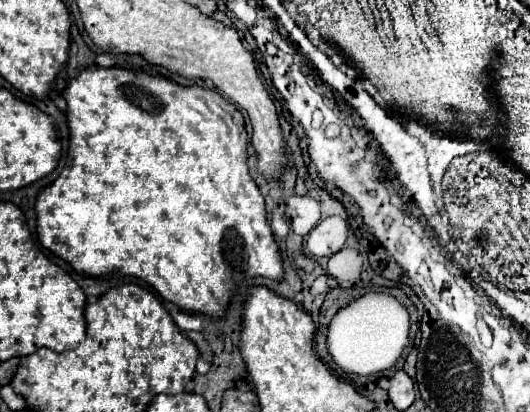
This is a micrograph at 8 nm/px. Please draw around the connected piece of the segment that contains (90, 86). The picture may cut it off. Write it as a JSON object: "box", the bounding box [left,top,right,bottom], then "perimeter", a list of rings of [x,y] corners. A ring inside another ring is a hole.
{"box":[35,67,283,317],"perimeter":[[[83,67],[77,71],[75,77],[67,79],[65,89],[61,91],[61,97],[67,101],[65,117],[69,125],[69,157],[71,167],[65,165],[61,175],[47,187],[43,187],[35,201],[35,213],[37,213],[37,235],[45,249],[65,259],[77,273],[83,275],[105,275],[115,269],[119,269],[125,275],[133,275],[137,279],[147,281],[163,299],[179,305],[185,311],[191,313],[209,313],[217,317],[217,313],[225,313],[227,301],[231,297],[231,291],[235,289],[235,283],[241,281],[239,277],[257,277],[265,275],[269,279],[281,279],[283,267],[277,243],[273,241],[271,227],[265,219],[265,201],[259,193],[257,185],[253,183],[249,169],[247,169],[247,131],[245,131],[245,119],[243,115],[227,103],[217,91],[203,89],[199,85],[183,87],[179,83],[173,83],[171,79],[149,75],[149,73],[135,73],[131,69],[121,67]]]}

